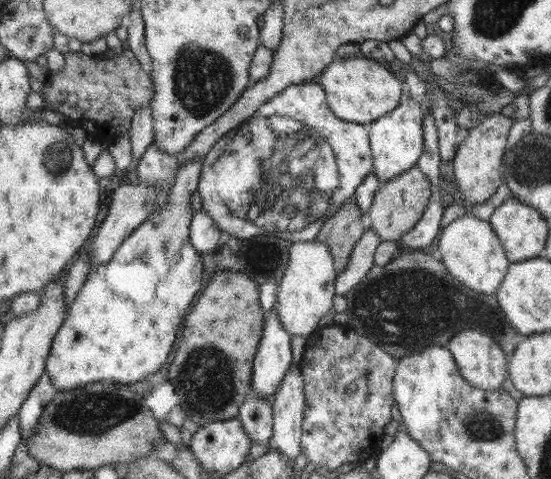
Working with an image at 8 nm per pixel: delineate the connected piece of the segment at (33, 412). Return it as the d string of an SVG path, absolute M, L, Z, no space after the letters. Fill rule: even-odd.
M46 373L38 378L38 382L28 393L18 414L20 432L23 434L23 438L28 438L35 433L44 407L56 396L57 391L58 389L52 384L50 377Z

